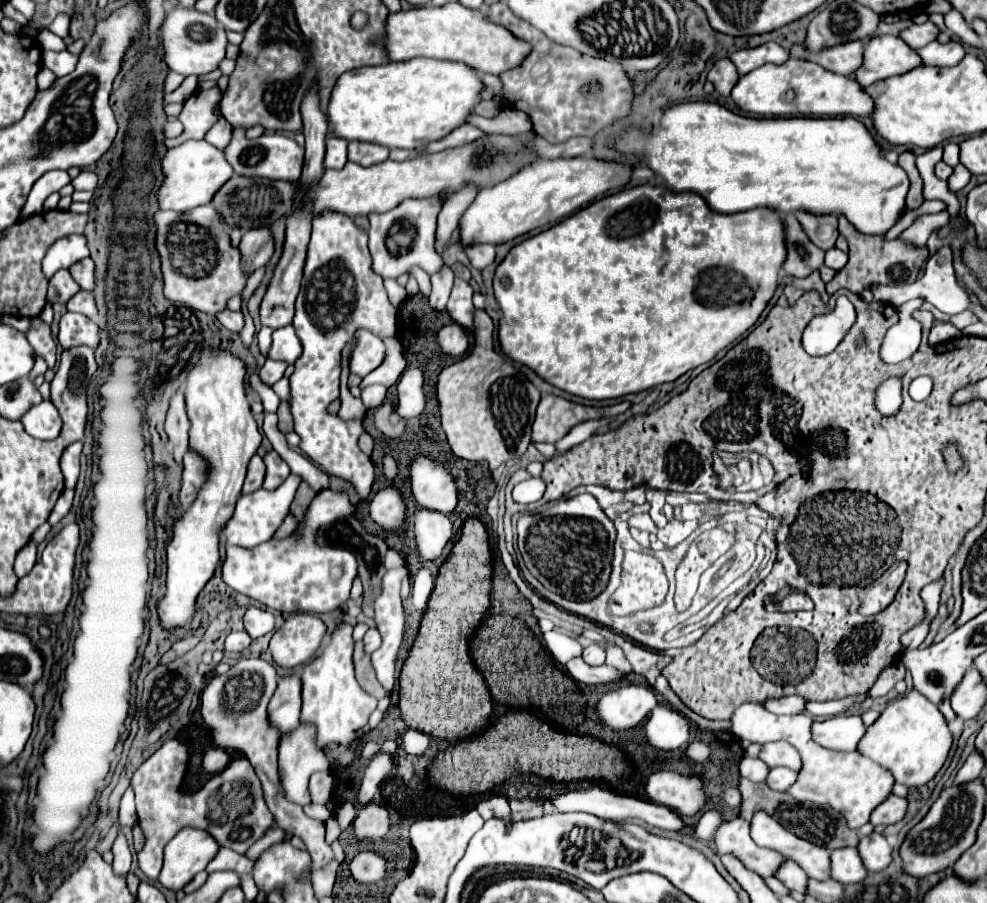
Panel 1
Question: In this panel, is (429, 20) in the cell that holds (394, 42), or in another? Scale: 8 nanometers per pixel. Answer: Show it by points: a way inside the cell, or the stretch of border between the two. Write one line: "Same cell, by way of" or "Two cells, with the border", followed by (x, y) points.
Same cell, by way of (396, 34)

